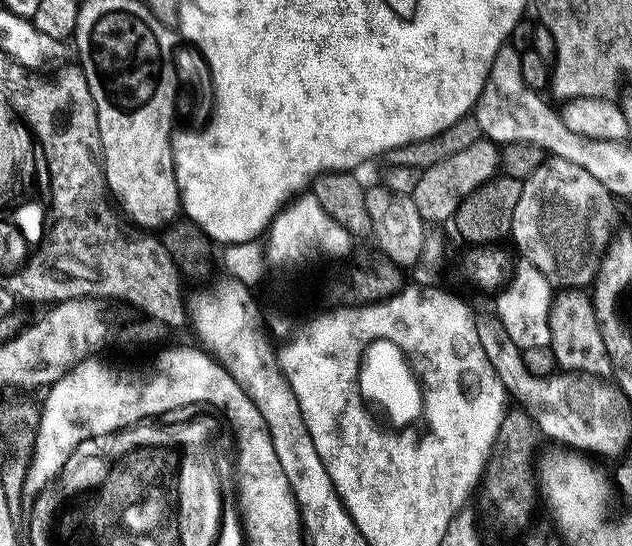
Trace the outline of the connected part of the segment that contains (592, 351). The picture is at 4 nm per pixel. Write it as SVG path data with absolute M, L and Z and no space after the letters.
M581 289L562 290L553 297L550 305L550 343L549 351L554 351L554 360L562 368L567 368L572 374L587 374L597 378L606 378L611 375L612 367L607 360L604 340L601 337L594 307L590 301L591 293Z

